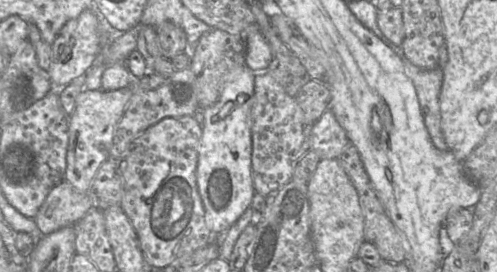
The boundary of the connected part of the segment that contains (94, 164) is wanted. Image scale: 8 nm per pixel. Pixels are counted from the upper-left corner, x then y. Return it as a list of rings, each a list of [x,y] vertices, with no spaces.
[[[148,71],[142,78],[133,80],[129,86],[118,90],[83,90],[79,93],[75,110],[69,117],[65,180],[80,192],[90,191],[97,170],[109,157],[115,127],[133,93],[156,89],[165,83],[166,78],[168,77]]]

